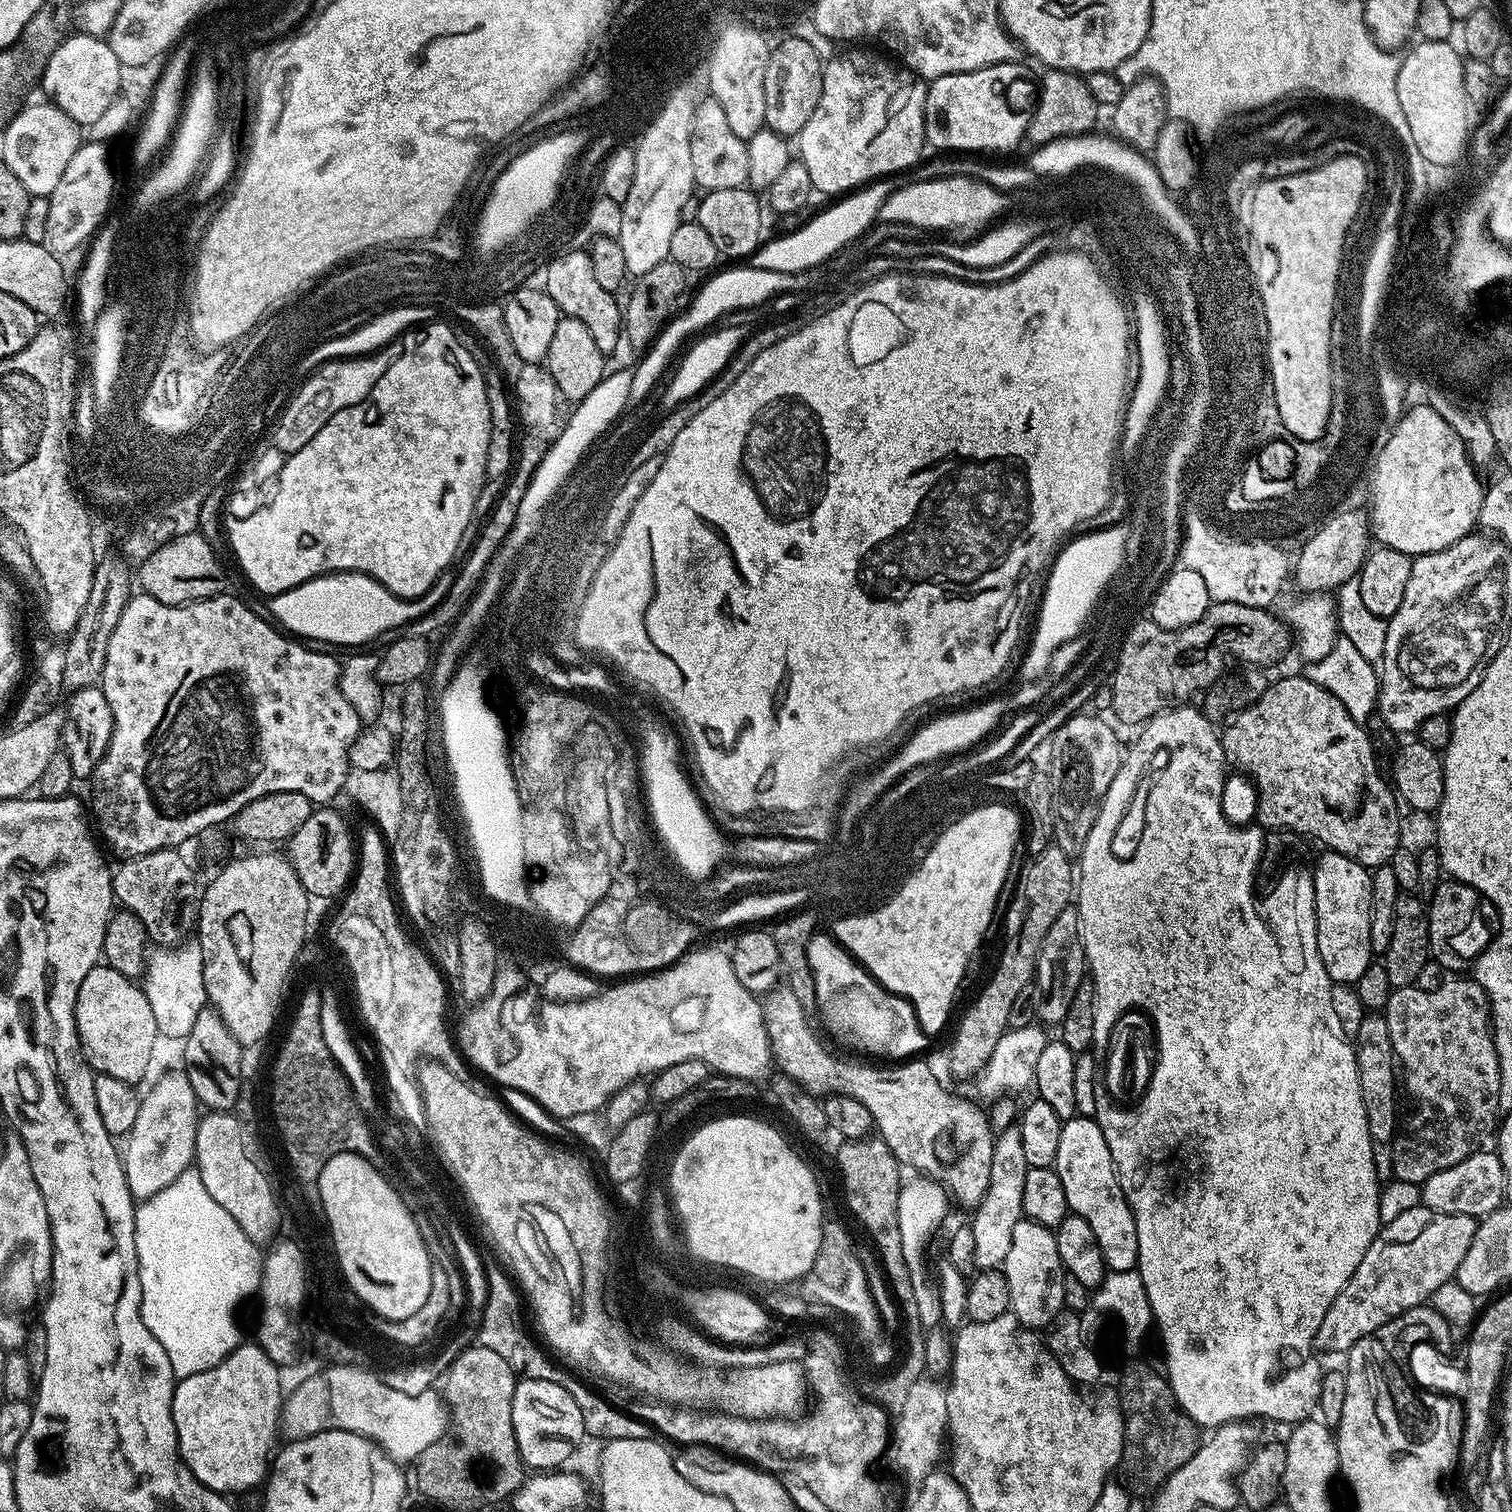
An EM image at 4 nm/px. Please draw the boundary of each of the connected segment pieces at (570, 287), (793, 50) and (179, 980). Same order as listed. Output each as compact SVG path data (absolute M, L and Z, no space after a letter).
M565 250L560 255L554 255L553 261L544 264L542 270L544 270L543 292L552 299L563 315L582 322L582 326L590 332L600 352L611 354L616 348L616 343L621 343L622 340L622 308L619 303L616 305L617 297L611 292L602 290L602 286L594 278L594 270L587 251L571 252L571 250Z
M784 40L773 47L768 53L766 70L764 71L764 123L767 131L777 132L785 138L795 137L806 126L810 114L814 114L816 103L820 97L820 73L822 60L816 57L816 52L804 40Z
M180 942L173 947L156 950L147 957L142 975L142 991L150 1004L157 1033L169 1036L176 1042L183 1041L194 1026L194 1018L206 1006L204 994L204 959L199 943Z

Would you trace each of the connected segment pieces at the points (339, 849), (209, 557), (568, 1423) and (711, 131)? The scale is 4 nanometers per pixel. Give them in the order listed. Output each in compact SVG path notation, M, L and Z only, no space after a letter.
M320 806L313 810L310 818L306 818L302 827L287 841L286 848L286 859L309 897L339 897L349 887L354 875L354 832L352 834L347 822L332 806Z
M199 531L165 542L138 564L140 584L144 587L141 589L163 604L192 604L195 600L221 595L225 591L224 572L216 561L215 551L217 549Z
M520 1378L516 1381L514 1390L514 1406L510 1406L510 1418L514 1422L514 1438L520 1451L520 1458L529 1469L532 1470L556 1470L568 1459L575 1457L580 1444L580 1439L585 1439L584 1423L582 1422L582 1410L578 1410L578 1402L562 1390L562 1386L555 1378L548 1380L532 1380L533 1378Z
M714 102L695 109L688 133L692 183L697 189L713 192L741 187L748 178L748 145L725 126L724 115Z

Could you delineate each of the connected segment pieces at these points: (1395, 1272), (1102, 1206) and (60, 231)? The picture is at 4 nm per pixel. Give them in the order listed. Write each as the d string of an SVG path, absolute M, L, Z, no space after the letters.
M1423 1206L1408 1208L1405 1212L1398 1213L1389 1224L1387 1221L1366 1250L1350 1282L1346 1282L1338 1298L1334 1298L1330 1310L1326 1310L1326 1318L1322 1318L1318 1333L1319 1347L1321 1344L1332 1352L1347 1353L1353 1344L1374 1334L1374 1330L1378 1330L1395 1316L1401 1316L1411 1308L1421 1307L1425 1302L1431 1301L1434 1290L1455 1277L1462 1258L1466 1258L1466 1250L1470 1250L1470 1242L1474 1242L1477 1223L1477 1217L1474 1216L1435 1212L1433 1208Z
M1075 1115L1060 1125L1062 1138L1058 1138L1058 1154L1055 1169L1058 1178L1062 1178L1062 1190L1066 1190L1066 1202L1075 1215L1086 1218L1090 1222L1090 1230L1094 1230L1094 1238L1098 1238L1098 1246L1102 1250L1105 1265L1114 1271L1130 1271L1138 1262L1138 1230L1134 1222L1134 1214L1128 1205L1128 1199L1120 1188L1116 1177L1116 1167L1112 1161L1112 1145L1106 1142L1104 1130L1090 1116Z
M92 141L83 143L70 158L61 181L48 197L47 216L41 225L40 243L53 256L65 257L80 244L85 245L101 227L114 190L114 174L108 167L106 151Z

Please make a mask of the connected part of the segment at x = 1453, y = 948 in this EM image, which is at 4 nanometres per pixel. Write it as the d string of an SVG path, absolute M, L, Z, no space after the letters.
M1451 878L1439 881L1433 891L1431 900L1427 901L1428 914L1428 947L1430 956L1441 969L1452 974L1460 974L1464 967L1469 967L1488 948L1494 935L1493 925L1488 925L1488 912L1486 901L1478 890L1466 886L1462 882Z

